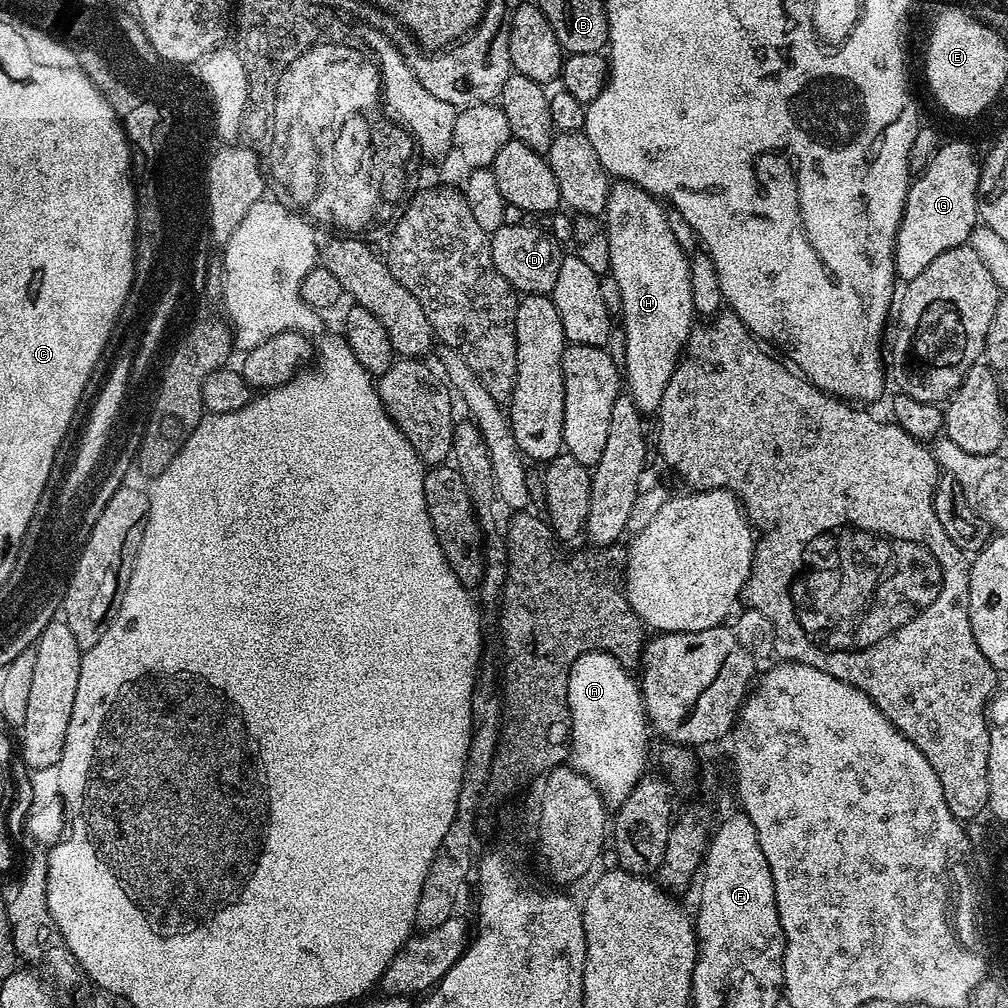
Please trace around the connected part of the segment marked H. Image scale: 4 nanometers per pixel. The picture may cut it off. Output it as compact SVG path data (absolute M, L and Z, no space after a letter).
M616 182L609 187L608 201L602 213L602 223L609 238L610 274L618 282L619 293L622 294L619 312L624 318L622 327L625 332L622 372L626 377L627 395L632 397L636 409L642 414L655 413L659 409L666 382L670 382L670 374L674 374L676 363L680 361L688 336L694 327L689 257L670 230L665 209L665 205L657 197L636 184Z

